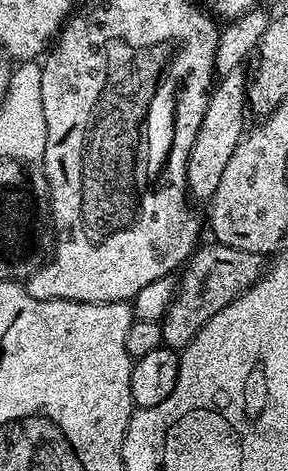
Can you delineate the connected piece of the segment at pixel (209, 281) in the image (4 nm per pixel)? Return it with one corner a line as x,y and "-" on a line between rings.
216,242
208,243
202,243
189,257
180,273
181,280
179,276
173,300
169,303
165,317
159,321
164,347
185,349
195,338
195,334
199,334
199,330
203,330
203,326
207,326
207,322
211,322
211,318
215,318
215,314
223,310
223,306
227,306
237,296
242,296
263,275
262,253
235,250
235,246

